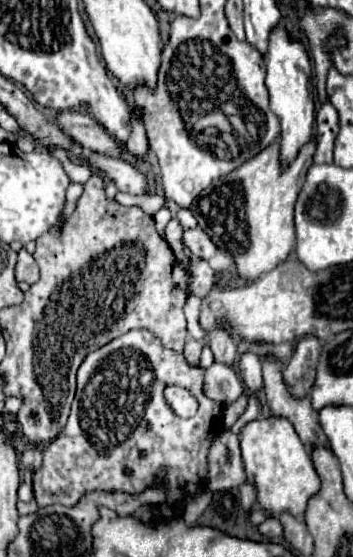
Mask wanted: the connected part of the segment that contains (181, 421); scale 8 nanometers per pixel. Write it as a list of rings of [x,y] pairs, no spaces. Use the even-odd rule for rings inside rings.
[[[131,330],[113,342],[89,352],[77,370],[77,392],[71,404],[71,414],[61,436],[55,438],[43,452],[43,468],[33,474],[33,492],[39,508],[51,504],[75,506],[79,498],[93,490],[141,494],[147,488],[165,488],[165,502],[153,506],[155,524],[179,518],[187,500],[187,484],[205,486],[207,454],[215,436],[223,430],[223,406],[205,398],[203,374],[199,366],[185,362],[181,354],[165,350],[149,330]],[[167,386],[187,388],[199,402],[195,416],[179,418],[163,400]]]

